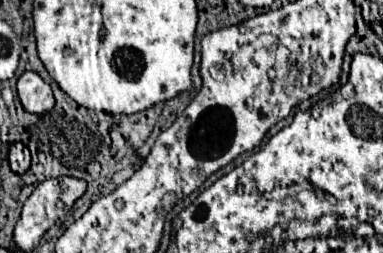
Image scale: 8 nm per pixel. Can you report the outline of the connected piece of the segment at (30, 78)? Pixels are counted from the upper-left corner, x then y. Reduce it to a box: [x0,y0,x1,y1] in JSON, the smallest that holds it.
[16,72,54,114]

